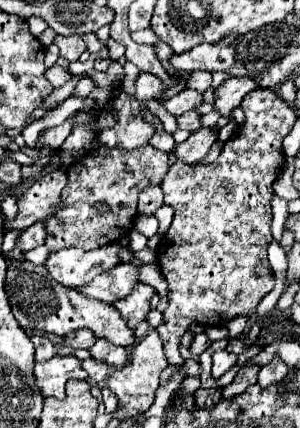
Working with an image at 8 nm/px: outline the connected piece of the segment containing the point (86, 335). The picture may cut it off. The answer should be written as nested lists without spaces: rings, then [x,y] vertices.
[[[79,330],[79,332],[69,332],[67,336],[63,336],[63,344],[55,344],[55,348],[57,348],[57,354],[63,354],[63,346],[71,346],[71,348],[91,348],[91,344],[95,344],[93,332]]]

